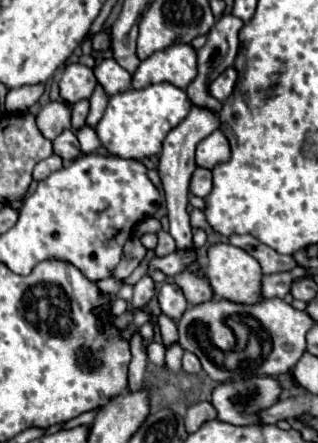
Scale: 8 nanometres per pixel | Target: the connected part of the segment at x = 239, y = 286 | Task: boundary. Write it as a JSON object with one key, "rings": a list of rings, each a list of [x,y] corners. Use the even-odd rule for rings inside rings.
{"rings":[[[214,243],[214,245],[210,245],[208,247],[206,277],[208,277],[214,293],[218,297],[222,297],[222,299],[238,301],[238,303],[260,301],[260,297],[258,297],[258,285],[262,281],[260,263],[240,247],[234,247],[230,243]]]}

